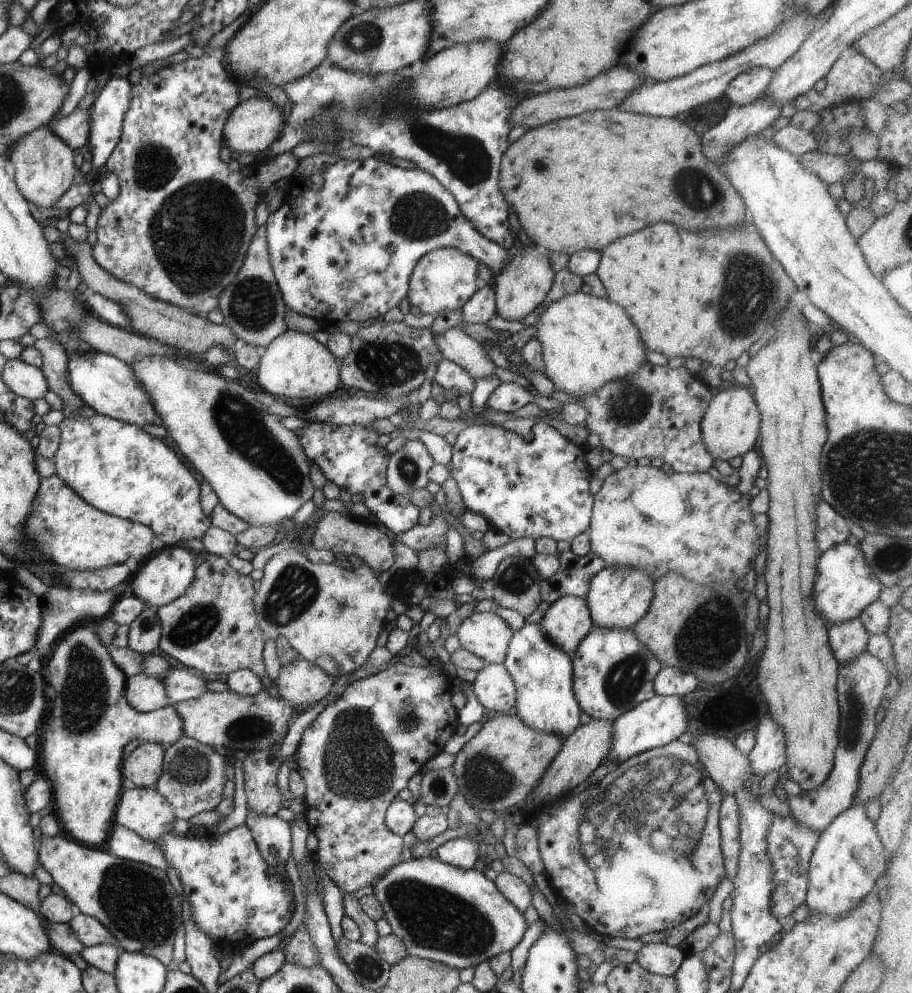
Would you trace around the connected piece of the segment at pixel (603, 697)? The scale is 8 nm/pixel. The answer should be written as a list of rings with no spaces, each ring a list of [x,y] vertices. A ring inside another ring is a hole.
[[[595,626],[573,656],[575,697],[592,719],[614,720],[655,695],[653,682],[663,666],[630,628]]]

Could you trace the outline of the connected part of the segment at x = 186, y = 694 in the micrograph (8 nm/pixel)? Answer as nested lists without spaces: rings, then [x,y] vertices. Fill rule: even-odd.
[[[172,669],[162,677],[166,692],[174,703],[186,699],[198,698],[207,690],[207,682],[200,676],[194,676],[189,671]]]

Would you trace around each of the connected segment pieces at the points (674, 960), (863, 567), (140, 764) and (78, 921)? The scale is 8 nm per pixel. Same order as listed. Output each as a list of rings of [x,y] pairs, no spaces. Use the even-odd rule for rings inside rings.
[[[646,943],[637,953],[636,962],[652,974],[675,976],[686,953],[685,950],[666,943]]]
[[[840,543],[825,550],[817,562],[817,580],[813,588],[813,607],[827,622],[841,623],[859,618],[860,613],[879,598],[884,586],[872,574],[859,545]]]
[[[144,741],[126,758],[122,765],[126,785],[150,788],[162,774],[166,746]]]
[[[80,913],[69,920],[68,926],[86,947],[107,944],[118,947],[117,940],[96,917]]]

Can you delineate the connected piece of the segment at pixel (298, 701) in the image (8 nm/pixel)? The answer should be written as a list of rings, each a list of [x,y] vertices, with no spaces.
[[[298,659],[281,667],[274,682],[279,693],[298,709],[306,709],[332,690],[336,679],[309,660]]]

